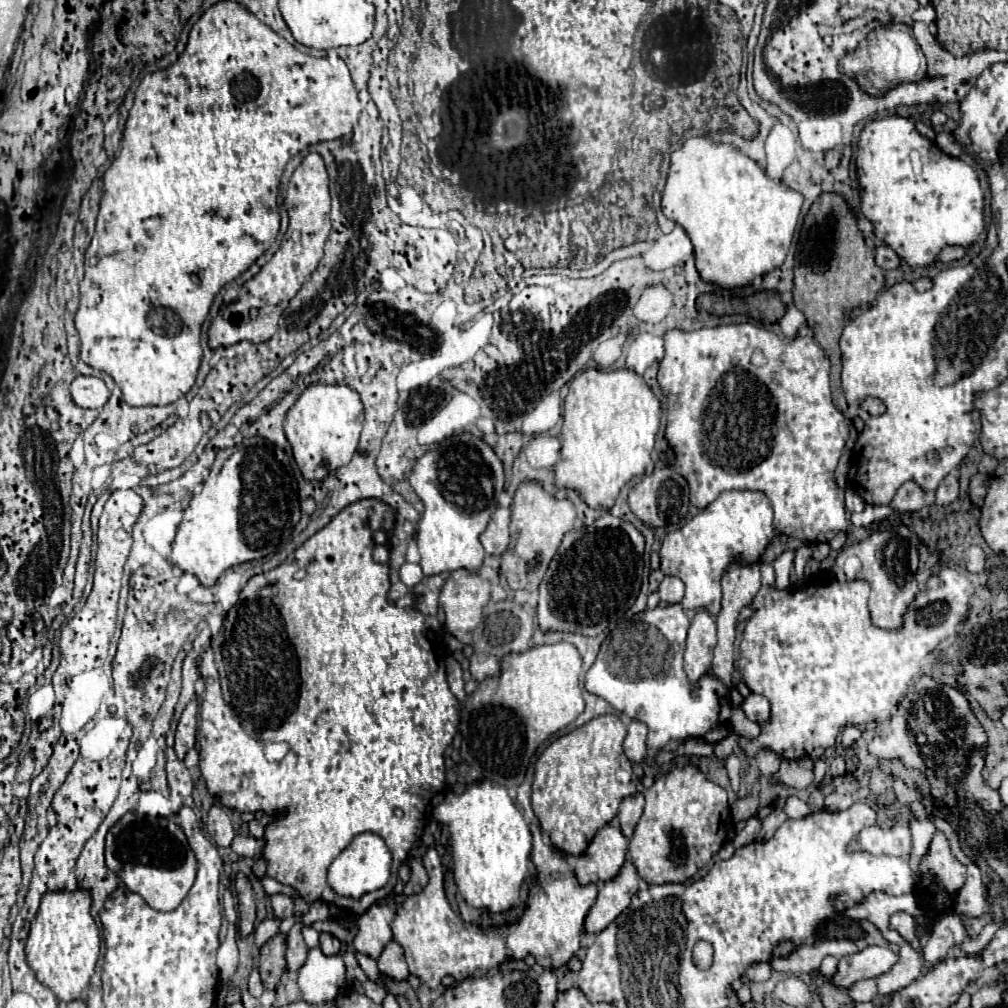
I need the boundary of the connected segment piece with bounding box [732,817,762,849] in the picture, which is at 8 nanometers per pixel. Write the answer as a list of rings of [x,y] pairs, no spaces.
[[[758,817],[748,819],[742,831],[737,833],[736,839],[732,841],[732,843],[734,843],[734,847],[736,847],[736,849],[740,849],[740,847],[744,847],[744,845],[748,845],[749,843],[752,843],[752,841],[755,841],[756,835],[759,835],[760,825],[762,825],[762,821],[760,821]]]

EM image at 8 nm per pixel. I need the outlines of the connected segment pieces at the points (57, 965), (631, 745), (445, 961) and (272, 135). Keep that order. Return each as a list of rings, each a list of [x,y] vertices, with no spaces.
[[[86,889],[46,893],[26,941],[26,963],[36,973],[36,979],[64,1003],[82,997],[98,961],[100,937],[90,915],[90,903],[92,899]]]
[[[632,721],[628,725],[628,735],[624,739],[624,753],[632,763],[642,763],[646,759],[646,735],[648,727],[640,721]]]
[[[536,823],[530,825],[530,831],[534,837],[532,863],[538,869],[536,885],[530,891],[530,903],[520,921],[498,929],[472,927],[452,911],[442,887],[440,857],[434,847],[426,849],[422,863],[430,881],[418,895],[410,895],[400,903],[392,921],[392,933],[394,941],[404,949],[410,973],[420,977],[428,987],[438,987],[444,975],[452,975],[456,981],[464,981],[466,977],[484,977],[488,969],[498,967],[508,959],[524,959],[526,955],[534,955],[536,963],[546,969],[556,969],[566,965],[568,959],[580,949],[584,917],[594,905],[598,889],[594,883],[580,885],[576,881],[564,855],[542,841],[542,833]]]
[[[222,1],[210,7],[192,27],[186,51],[178,57],[178,61],[168,69],[150,73],[142,79],[124,127],[120,155],[112,161],[112,165],[104,173],[104,195],[96,221],[96,233],[92,237],[90,247],[86,249],[88,253],[84,263],[86,273],[79,286],[80,307],[76,313],[76,329],[82,341],[82,353],[80,353],[82,361],[94,369],[108,373],[114,379],[114,383],[120,387],[122,397],[128,405],[134,407],[170,405],[192,389],[202,361],[200,329],[204,319],[208,317],[216,293],[226,283],[242,275],[274,243],[278,235],[280,213],[278,213],[276,197],[286,163],[290,161],[290,157],[298,155],[302,149],[306,149],[312,143],[340,139],[352,133],[352,127],[358,121],[360,113],[362,113],[362,105],[358,101],[350,71],[344,61],[340,67],[340,65],[332,65],[326,57],[310,57],[298,51],[294,45],[290,45],[284,37],[280,37],[262,21],[258,21],[248,9],[244,9],[236,1]]]

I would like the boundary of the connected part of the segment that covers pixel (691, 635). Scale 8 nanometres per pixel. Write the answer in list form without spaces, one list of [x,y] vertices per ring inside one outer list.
[[[700,609],[690,625],[684,653],[684,671],[690,683],[696,683],[702,675],[712,671],[712,651],[716,647],[716,623],[714,617]]]

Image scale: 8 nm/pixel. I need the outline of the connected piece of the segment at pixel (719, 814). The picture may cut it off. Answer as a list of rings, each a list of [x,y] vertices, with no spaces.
[[[694,765],[672,767],[644,793],[646,805],[634,837],[630,839],[630,863],[652,885],[686,883],[727,840],[731,826],[728,793]]]

